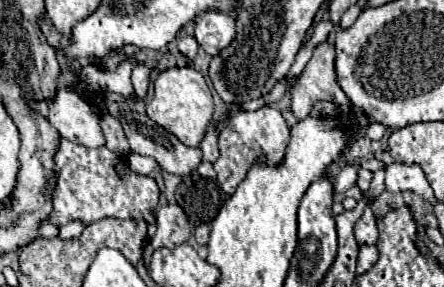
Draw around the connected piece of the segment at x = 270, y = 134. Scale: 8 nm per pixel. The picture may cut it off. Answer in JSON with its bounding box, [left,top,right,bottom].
[213,106,289,196]

